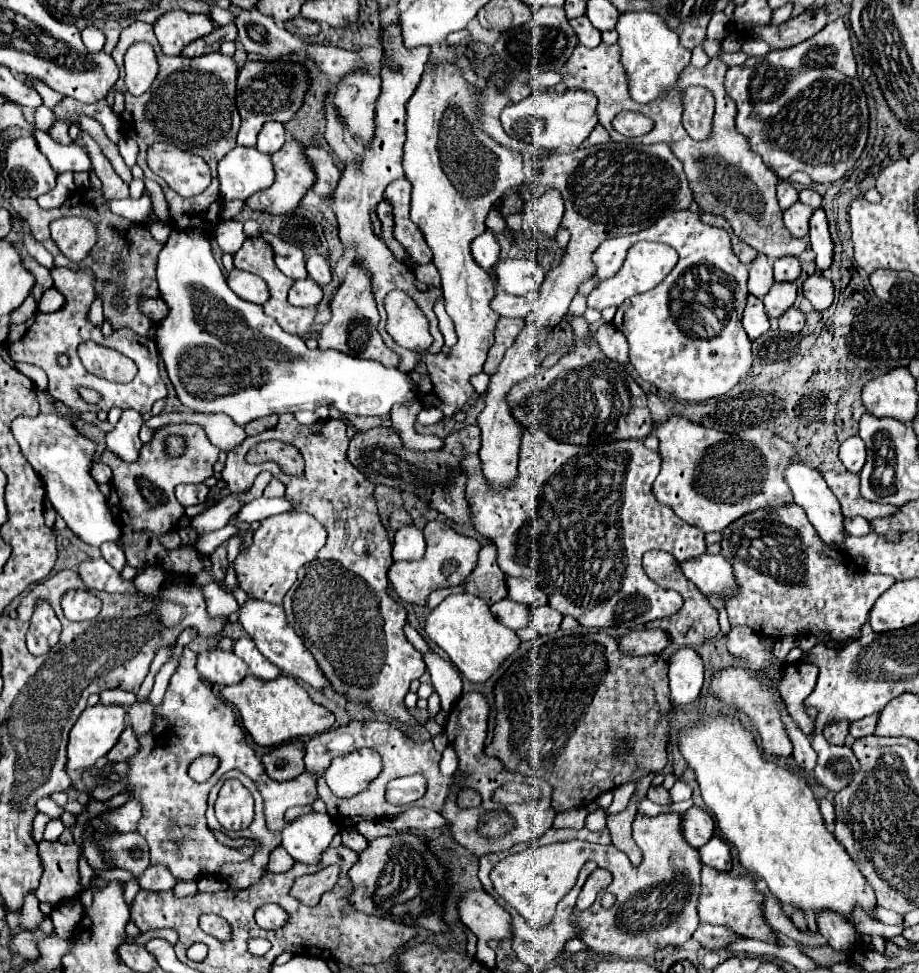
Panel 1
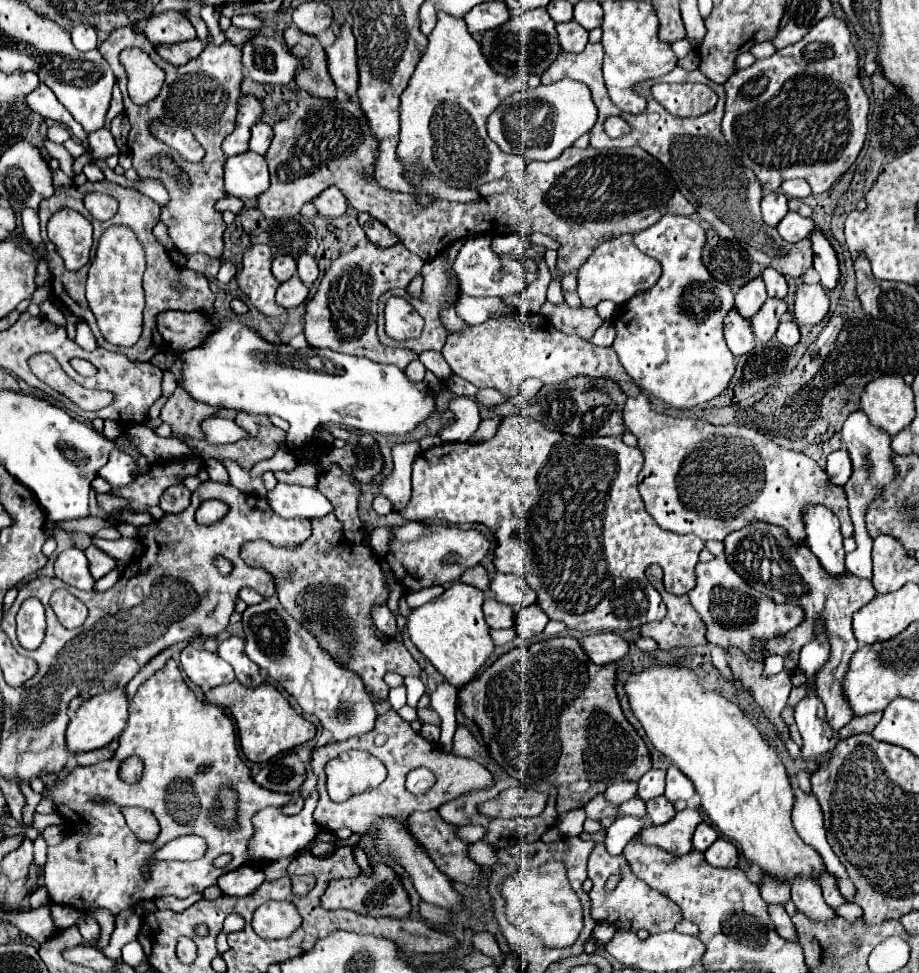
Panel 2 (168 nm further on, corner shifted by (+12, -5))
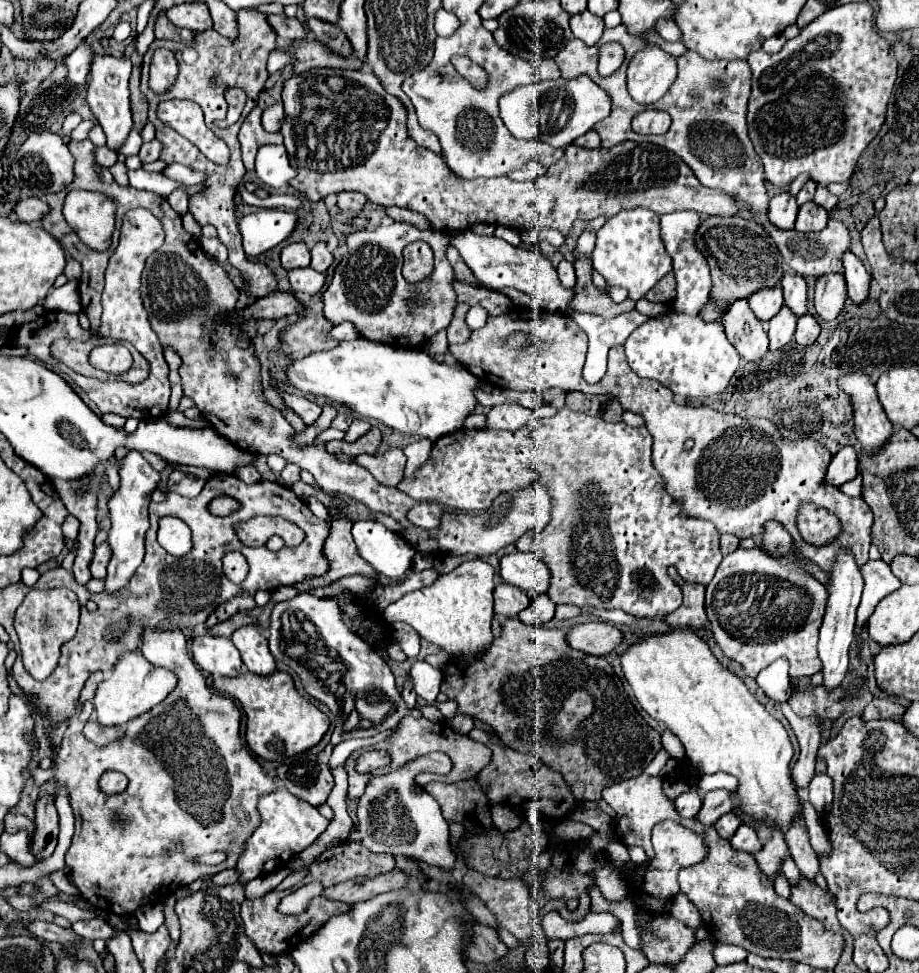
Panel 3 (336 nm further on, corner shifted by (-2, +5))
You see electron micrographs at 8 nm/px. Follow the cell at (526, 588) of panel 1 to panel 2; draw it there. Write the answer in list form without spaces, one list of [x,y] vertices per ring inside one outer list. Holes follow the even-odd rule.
[[[498,572],[490,582],[490,592],[496,600],[512,606],[514,610],[536,602],[536,592],[526,584],[522,576]]]

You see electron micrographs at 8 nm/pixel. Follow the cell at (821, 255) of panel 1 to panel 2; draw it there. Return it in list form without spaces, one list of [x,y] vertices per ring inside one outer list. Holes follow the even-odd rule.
[[[814,230],[810,234],[812,238],[812,248],[814,248],[814,270],[820,274],[822,286],[828,290],[834,290],[840,280],[840,268],[838,268],[838,258],[830,242],[824,238],[822,232]]]

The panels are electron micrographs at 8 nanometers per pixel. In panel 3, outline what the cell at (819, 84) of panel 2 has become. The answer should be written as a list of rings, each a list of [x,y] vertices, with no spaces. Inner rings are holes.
[[[844,4],[844,6],[832,8],[824,12],[822,16],[818,16],[814,22],[810,22],[794,40],[788,40],[778,54],[766,54],[764,50],[758,50],[748,56],[748,64],[752,70],[752,94],[748,102],[748,136],[756,148],[756,154],[762,158],[766,180],[782,188],[782,186],[788,186],[798,174],[806,172],[806,174],[812,174],[812,180],[818,186],[826,186],[832,182],[848,182],[850,176],[854,174],[854,166],[860,154],[874,140],[874,136],[880,132],[880,126],[884,124],[886,106],[888,106],[894,80],[896,80],[896,60],[890,50],[890,44],[878,34],[878,30],[872,24],[872,6],[870,4]]]

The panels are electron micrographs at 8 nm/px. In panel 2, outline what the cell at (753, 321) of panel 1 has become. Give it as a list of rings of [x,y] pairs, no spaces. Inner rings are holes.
[[[730,310],[724,318],[724,336],[726,336],[728,348],[734,356],[750,354],[756,346],[750,322],[746,318],[740,318],[740,314],[736,314],[736,310]]]

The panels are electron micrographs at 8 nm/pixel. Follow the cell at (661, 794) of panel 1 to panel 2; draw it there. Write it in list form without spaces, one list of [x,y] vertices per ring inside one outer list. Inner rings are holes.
[[[658,796],[654,800],[648,800],[646,802],[646,808],[648,808],[648,816],[652,820],[654,826],[660,826],[660,824],[666,824],[674,818],[676,810],[672,806],[672,802],[668,802],[664,796]]]

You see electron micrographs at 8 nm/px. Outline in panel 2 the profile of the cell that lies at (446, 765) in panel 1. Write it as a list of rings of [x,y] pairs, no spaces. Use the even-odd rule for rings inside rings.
[[[438,682],[436,690],[430,692],[430,706],[440,714],[442,718],[442,736],[440,736],[440,748],[444,752],[450,752],[452,750],[452,736],[454,736],[454,730],[456,730],[456,718],[454,718],[454,712],[456,712],[456,694],[458,690],[450,684],[450,682]]]

